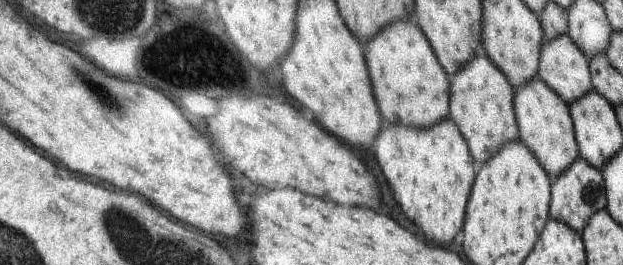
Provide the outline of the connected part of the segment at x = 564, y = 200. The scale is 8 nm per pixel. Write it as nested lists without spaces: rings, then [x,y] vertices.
[[[577,156],[576,160],[560,176],[553,179],[552,200],[550,203],[550,219],[562,221],[578,233],[583,233],[595,212],[606,206],[605,188],[599,170],[595,169],[587,160]]]

